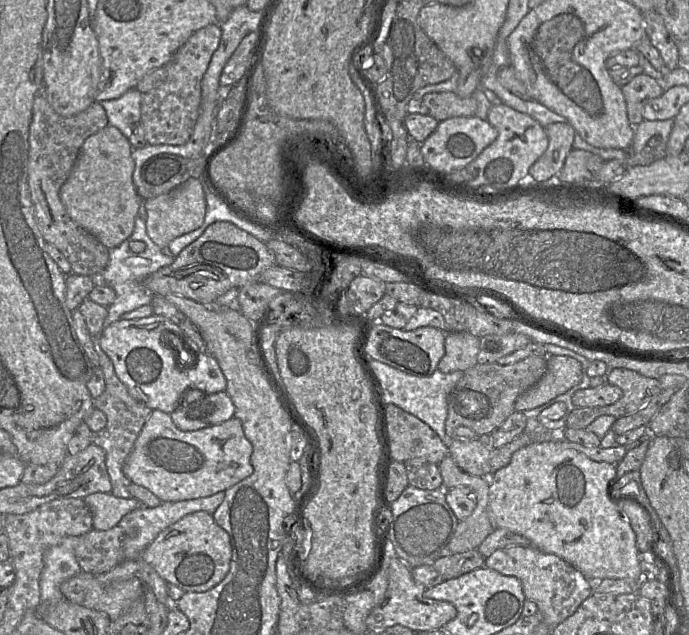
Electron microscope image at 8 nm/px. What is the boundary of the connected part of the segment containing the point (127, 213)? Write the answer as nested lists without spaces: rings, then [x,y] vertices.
[[[107,125],[85,140],[60,190],[61,201],[72,220],[108,249],[130,237],[143,200],[133,182],[132,150],[128,138],[116,127]]]

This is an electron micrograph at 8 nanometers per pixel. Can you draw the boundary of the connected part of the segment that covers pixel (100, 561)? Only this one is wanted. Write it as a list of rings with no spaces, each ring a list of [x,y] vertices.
[[[124,528],[91,529],[78,537],[75,557],[83,572],[98,575],[107,572],[125,560],[123,556]]]

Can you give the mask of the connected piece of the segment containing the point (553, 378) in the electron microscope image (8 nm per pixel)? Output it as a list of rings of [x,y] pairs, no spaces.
[[[548,355],[547,369],[540,380],[518,396],[515,411],[524,412],[544,405],[578,385],[582,379],[581,364],[570,356]]]

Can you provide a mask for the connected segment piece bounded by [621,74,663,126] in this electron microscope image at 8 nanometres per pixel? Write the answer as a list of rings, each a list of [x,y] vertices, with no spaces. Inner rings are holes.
[[[646,74],[635,76],[621,87],[621,91],[626,102],[627,117],[632,126],[637,126],[644,120],[642,110],[645,104],[663,94],[661,84]]]

